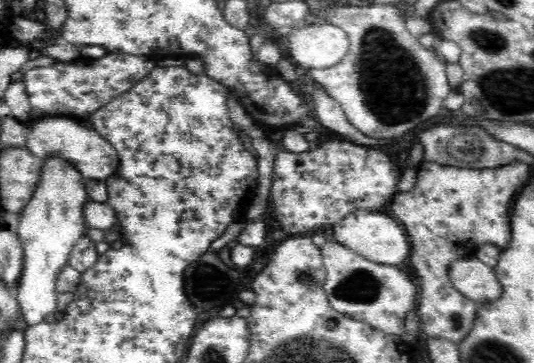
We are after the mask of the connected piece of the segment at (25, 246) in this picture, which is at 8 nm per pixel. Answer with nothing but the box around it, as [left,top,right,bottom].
[16,156,88,326]

